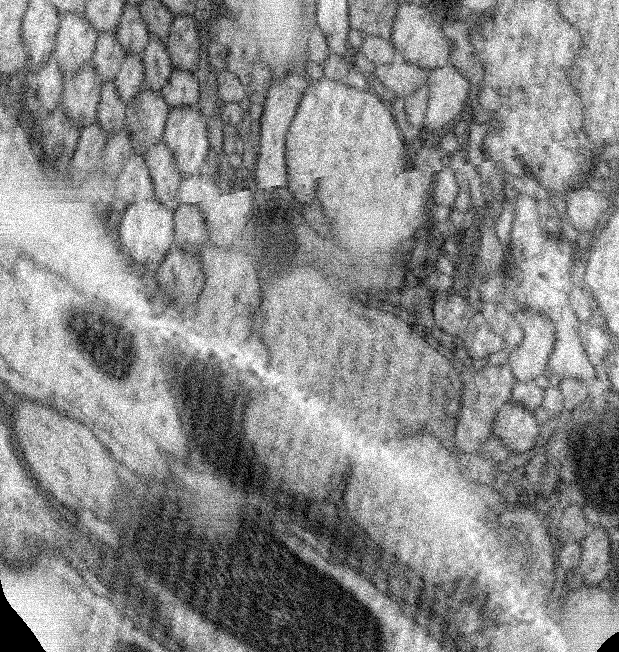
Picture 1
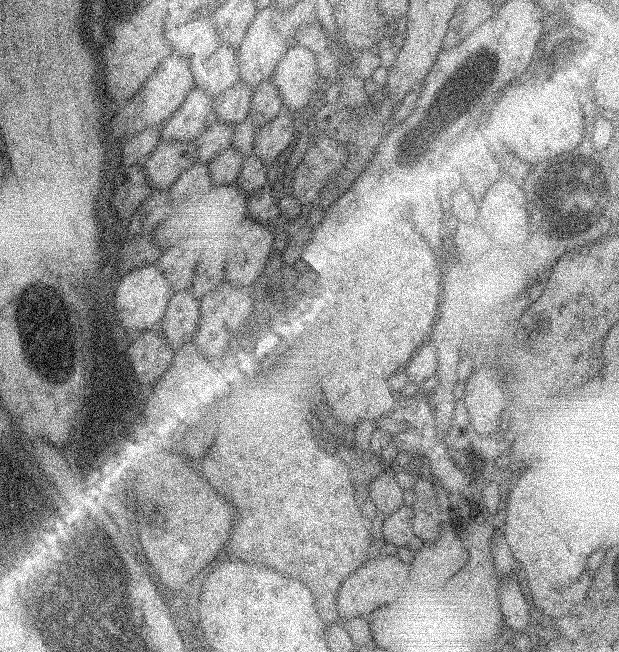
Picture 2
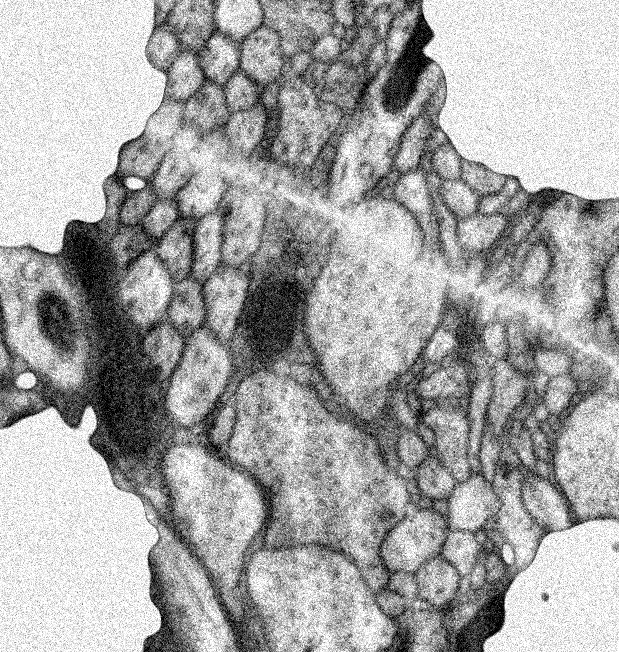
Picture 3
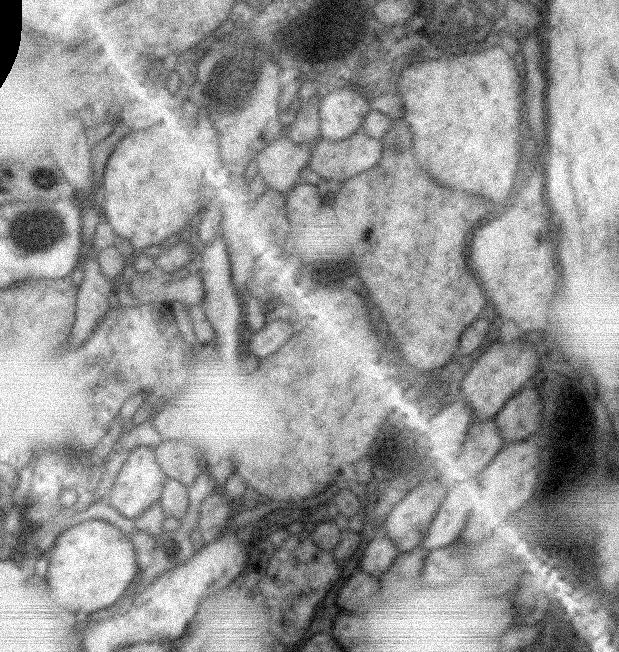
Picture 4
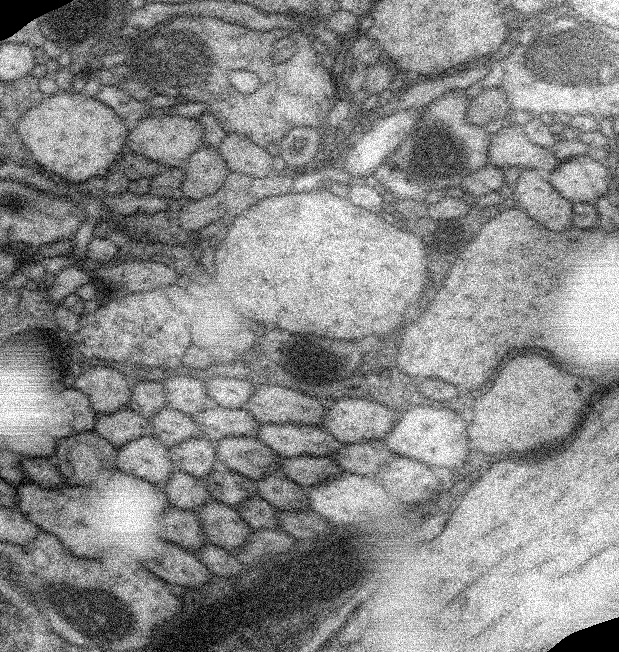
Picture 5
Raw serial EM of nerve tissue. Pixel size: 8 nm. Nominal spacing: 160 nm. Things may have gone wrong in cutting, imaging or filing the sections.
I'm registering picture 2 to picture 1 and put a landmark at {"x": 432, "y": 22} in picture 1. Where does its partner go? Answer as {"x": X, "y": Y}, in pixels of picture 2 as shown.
{"x": 531, "y": 207}

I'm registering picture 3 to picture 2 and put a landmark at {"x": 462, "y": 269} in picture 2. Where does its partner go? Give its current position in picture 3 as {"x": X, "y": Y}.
{"x": 457, "y": 222}

